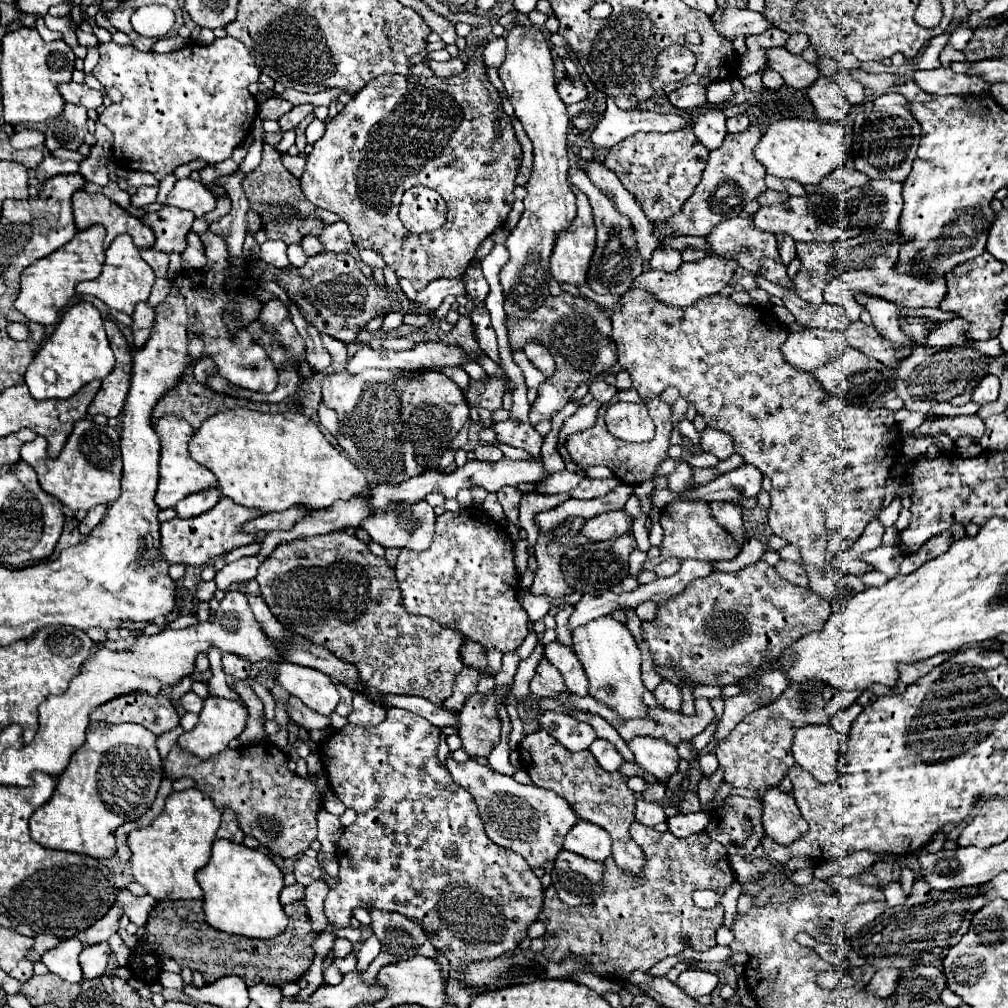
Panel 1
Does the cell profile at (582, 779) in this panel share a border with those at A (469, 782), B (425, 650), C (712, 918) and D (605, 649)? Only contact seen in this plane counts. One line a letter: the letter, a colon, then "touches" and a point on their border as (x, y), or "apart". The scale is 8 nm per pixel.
A: touches (559, 795)
B: apart
C: touches (640, 849)
D: apart

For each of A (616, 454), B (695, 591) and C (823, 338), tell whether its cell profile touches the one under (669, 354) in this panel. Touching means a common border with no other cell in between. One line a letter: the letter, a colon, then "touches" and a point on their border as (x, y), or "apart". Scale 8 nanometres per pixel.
A: touches (629, 441)
B: touches (820, 598)
C: touches (788, 361)

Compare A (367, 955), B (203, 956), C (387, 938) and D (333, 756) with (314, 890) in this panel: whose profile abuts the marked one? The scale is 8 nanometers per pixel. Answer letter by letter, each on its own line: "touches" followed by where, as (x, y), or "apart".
A: apart
B: touches (309, 918)
C: apart
D: touches (323, 906)

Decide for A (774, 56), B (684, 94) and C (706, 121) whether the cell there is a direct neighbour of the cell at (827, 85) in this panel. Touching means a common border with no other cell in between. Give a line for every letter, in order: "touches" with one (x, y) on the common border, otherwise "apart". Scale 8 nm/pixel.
A: touches (814, 81)
B: apart
C: apart

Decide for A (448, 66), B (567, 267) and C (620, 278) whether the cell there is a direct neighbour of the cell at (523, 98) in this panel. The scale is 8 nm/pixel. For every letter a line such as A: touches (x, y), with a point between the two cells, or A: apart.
A: apart
B: touches (563, 229)
C: touches (567, 176)

